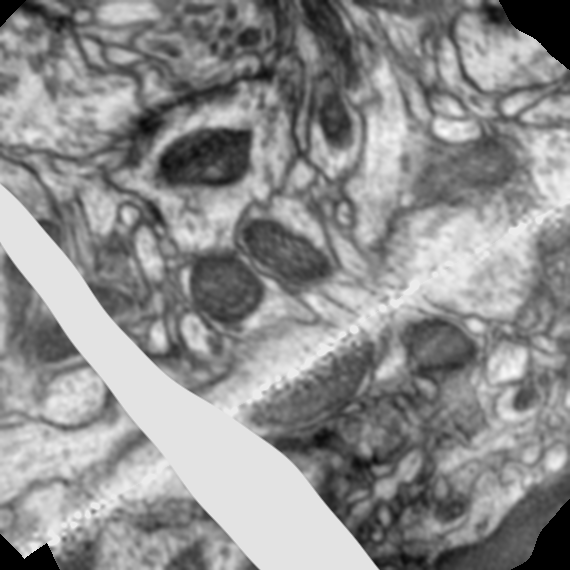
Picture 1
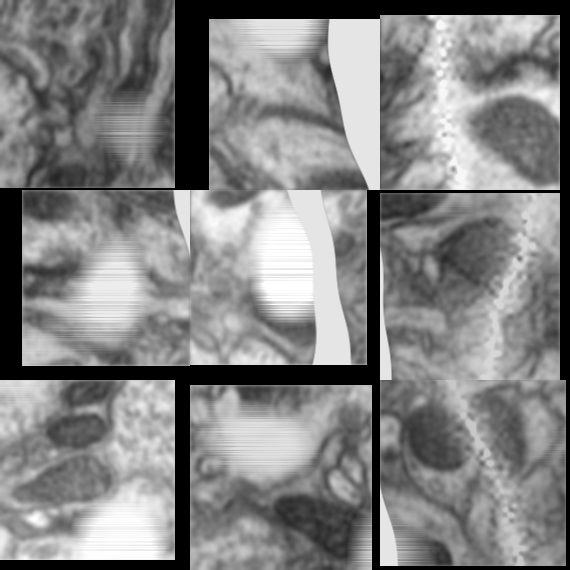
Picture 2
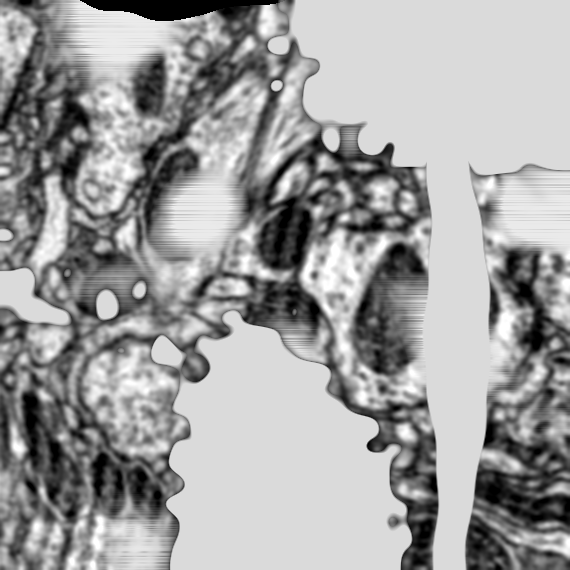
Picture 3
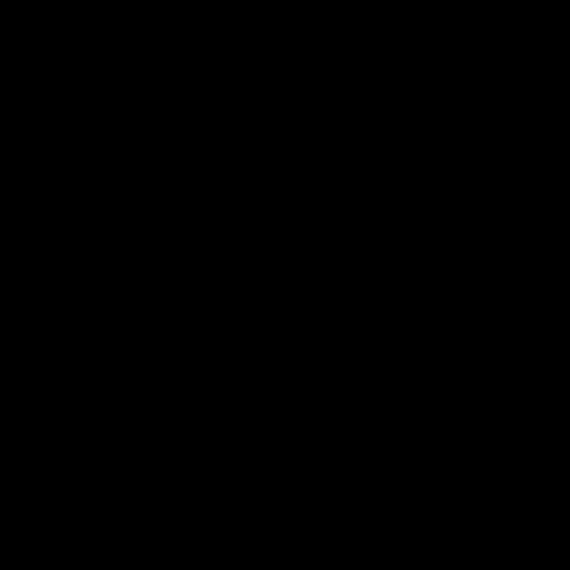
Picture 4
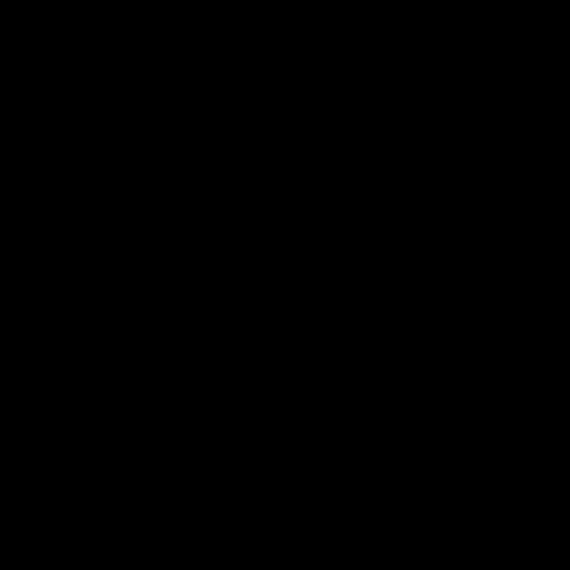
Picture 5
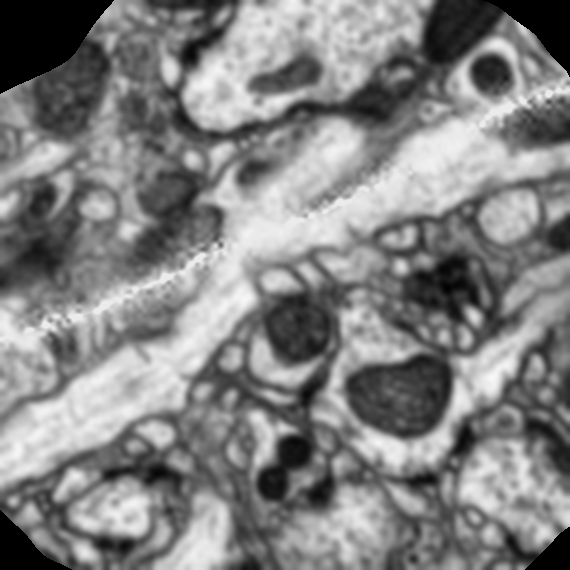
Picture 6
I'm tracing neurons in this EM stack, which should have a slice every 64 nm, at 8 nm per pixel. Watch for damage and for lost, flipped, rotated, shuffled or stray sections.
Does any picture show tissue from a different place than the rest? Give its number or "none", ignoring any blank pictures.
none

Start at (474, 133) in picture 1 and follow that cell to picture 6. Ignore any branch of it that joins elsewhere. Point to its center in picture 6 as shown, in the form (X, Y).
(161, 435)

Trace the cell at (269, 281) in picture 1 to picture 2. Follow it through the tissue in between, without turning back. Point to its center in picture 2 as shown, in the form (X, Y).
(437, 456)

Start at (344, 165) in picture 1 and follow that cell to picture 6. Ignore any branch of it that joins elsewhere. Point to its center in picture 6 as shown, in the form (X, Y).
(286, 461)

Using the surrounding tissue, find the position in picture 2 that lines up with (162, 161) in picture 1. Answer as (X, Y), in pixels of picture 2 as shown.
(496, 108)

